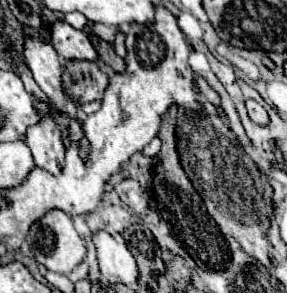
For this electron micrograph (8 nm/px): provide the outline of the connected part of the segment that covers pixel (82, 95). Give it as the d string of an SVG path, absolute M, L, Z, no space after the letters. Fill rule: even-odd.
M71 59L63 71L63 91L65 95L81 107L93 99L101 99L107 87L107 73L93 61Z

